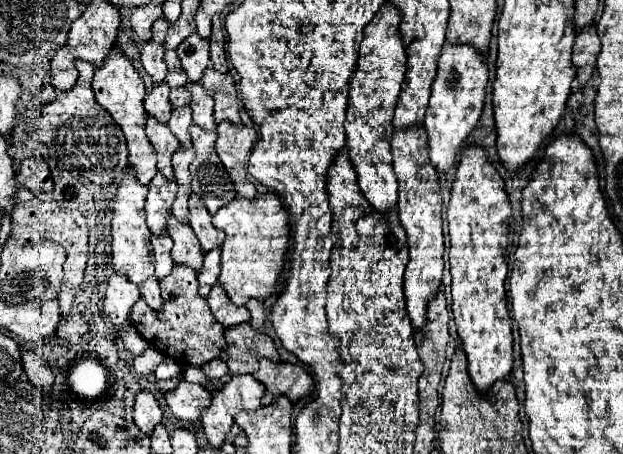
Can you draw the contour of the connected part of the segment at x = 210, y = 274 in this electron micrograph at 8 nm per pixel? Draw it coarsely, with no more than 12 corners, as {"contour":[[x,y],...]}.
{"contour":[[219,253],[203,255],[199,271],[199,293],[207,297],[219,277]]}

